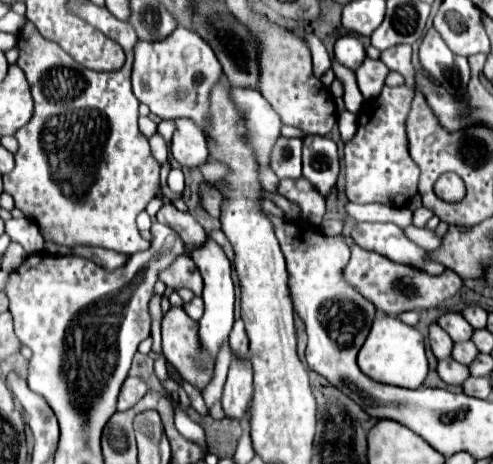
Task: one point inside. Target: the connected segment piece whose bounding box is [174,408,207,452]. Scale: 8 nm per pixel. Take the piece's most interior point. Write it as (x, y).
(190, 430)

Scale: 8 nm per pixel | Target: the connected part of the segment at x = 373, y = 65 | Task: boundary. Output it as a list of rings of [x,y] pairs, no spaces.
[[[366,58],[362,62],[362,66],[356,70],[356,80],[358,80],[358,88],[366,100],[372,100],[380,94],[386,74],[388,74],[388,68],[380,60]]]

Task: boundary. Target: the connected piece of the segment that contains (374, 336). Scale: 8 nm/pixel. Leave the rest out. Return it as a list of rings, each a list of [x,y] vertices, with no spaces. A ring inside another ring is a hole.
[[[394,316],[374,318],[370,334],[358,352],[358,366],[366,376],[372,376],[372,380],[402,388],[418,388],[428,374],[424,336],[414,326],[404,324],[400,318]]]

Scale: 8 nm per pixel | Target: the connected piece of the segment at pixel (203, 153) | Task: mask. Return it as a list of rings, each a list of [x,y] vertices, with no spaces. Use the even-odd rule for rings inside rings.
[[[176,118],[176,130],[170,142],[170,152],[182,166],[198,166],[208,160],[206,134],[190,118]]]

